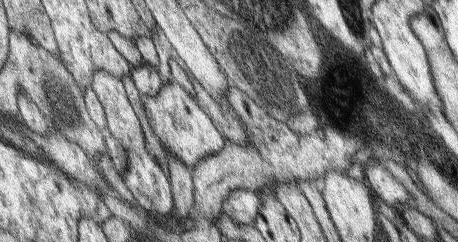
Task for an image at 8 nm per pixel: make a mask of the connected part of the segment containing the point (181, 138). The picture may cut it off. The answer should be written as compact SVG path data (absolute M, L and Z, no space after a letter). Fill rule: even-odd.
M174 80L164 82L158 96L142 95L141 99L146 118L152 126L152 132L160 140L165 154L166 152L174 154L178 160L184 162L186 168L192 170L192 168L198 167L206 157L218 153L218 150L225 146L220 132L214 126L215 122L208 118L208 113L204 112L194 102L194 98Z

